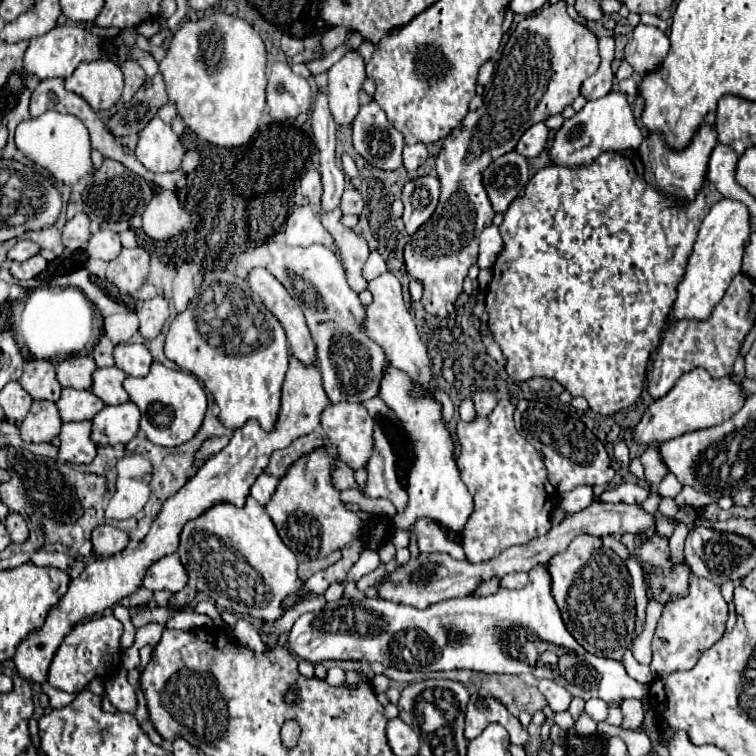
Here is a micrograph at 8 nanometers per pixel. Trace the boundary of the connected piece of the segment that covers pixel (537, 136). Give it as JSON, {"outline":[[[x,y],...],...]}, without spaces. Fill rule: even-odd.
{"outline":[[[545,123],[533,125],[523,137],[519,139],[515,151],[523,157],[539,157],[549,145],[549,127]]]}

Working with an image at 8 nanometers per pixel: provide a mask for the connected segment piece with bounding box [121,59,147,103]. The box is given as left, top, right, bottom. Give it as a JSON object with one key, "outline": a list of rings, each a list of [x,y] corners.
{"outline":[[[129,59],[121,65],[121,69],[125,75],[125,89],[121,95],[121,103],[127,103],[135,95],[135,91],[147,81],[147,75],[135,61],[129,61]]]}

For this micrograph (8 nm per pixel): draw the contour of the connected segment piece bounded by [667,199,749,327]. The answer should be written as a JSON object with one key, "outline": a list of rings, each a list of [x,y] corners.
{"outline":[[[721,199],[705,215],[693,251],[687,259],[685,275],[677,283],[677,299],[667,317],[667,327],[673,327],[677,321],[707,321],[715,305],[723,299],[731,279],[741,271],[743,249],[749,241],[749,211],[743,203]]]}

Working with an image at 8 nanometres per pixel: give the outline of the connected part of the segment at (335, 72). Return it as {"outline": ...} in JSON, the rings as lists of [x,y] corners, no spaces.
{"outline":[[[349,51],[329,69],[329,109],[339,127],[347,127],[359,113],[359,89],[365,81],[363,59]]]}

